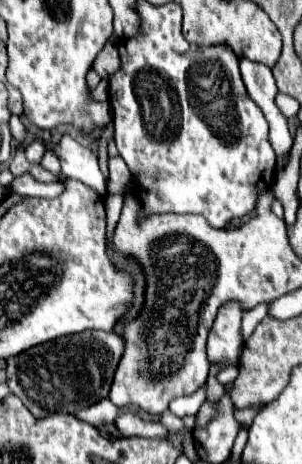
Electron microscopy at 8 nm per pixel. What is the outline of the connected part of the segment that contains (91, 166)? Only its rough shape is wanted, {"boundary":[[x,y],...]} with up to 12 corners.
{"boundary":[[64,135],[54,151],[64,177],[106,195],[98,155]]}

